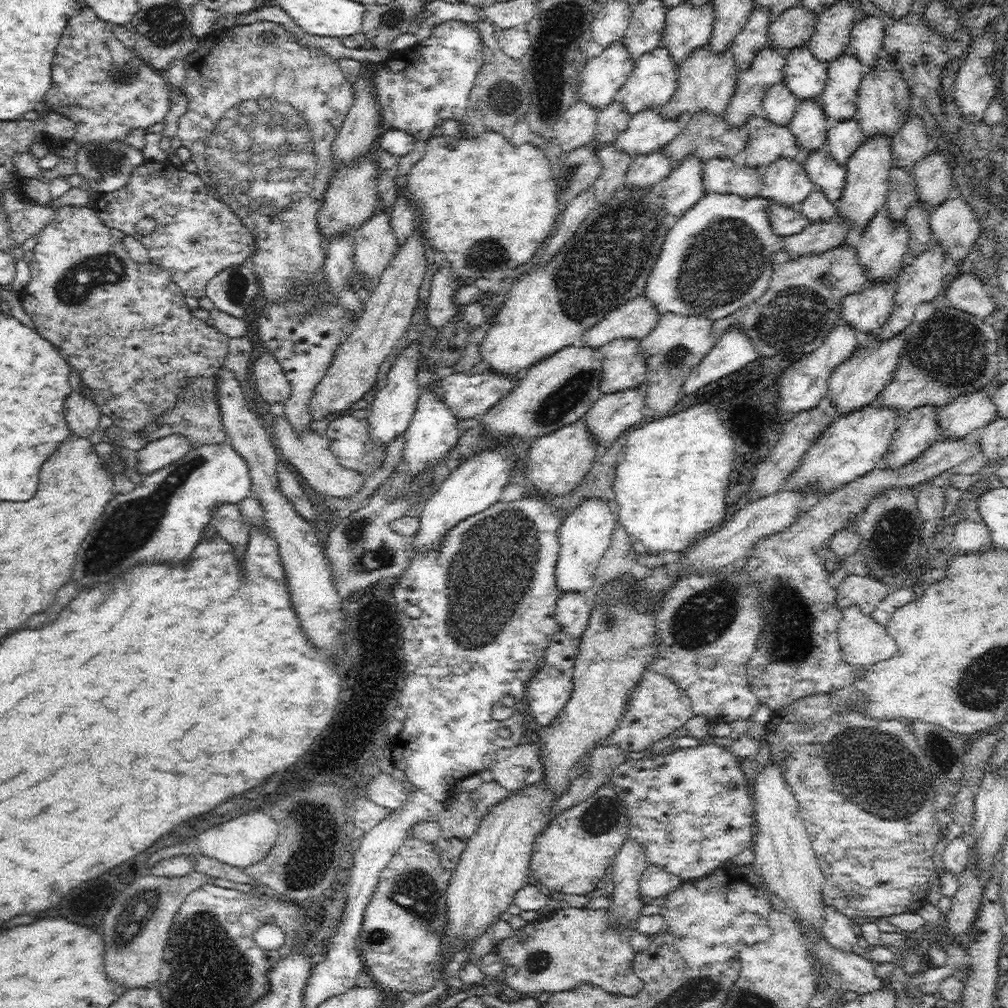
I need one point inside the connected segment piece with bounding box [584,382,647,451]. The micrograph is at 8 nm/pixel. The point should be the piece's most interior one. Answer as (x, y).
(611, 414)

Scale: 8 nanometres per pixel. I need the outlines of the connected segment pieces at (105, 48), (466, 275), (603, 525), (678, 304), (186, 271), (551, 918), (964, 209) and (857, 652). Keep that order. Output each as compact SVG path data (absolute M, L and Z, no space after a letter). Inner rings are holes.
M83 4L81 9L70 18L56 56L52 60L52 88L46 94L46 108L50 112L63 114L76 123L73 141L79 146L88 143L126 143L127 132L132 128L148 128L162 123L171 108L170 85L166 74L146 64L132 49L127 48L114 34L113 23L102 20L92 7Z
M484 131L474 136L452 136L441 135L441 136L430 136L427 139L427 145L425 146L424 156L417 161L414 167L407 173L408 184L406 184L405 192L409 196L412 202L418 202L418 206L422 209L422 220L424 224L418 222L423 236L426 236L432 246L440 252L444 252L446 260L450 262L450 268L453 274L460 280L470 280L471 282L478 280L478 278L486 278L491 283L497 283L509 276L512 272L512 268L516 266L522 266L524 262L532 260L534 252L538 250L540 242L544 242L548 236L550 236L550 228L552 224L556 222L556 216L558 216L558 194L556 194L556 180L554 180L554 166L550 166L548 158L544 156L544 152L534 146L533 144L522 144L518 148L514 148L508 139L503 134L494 131Z
M598 497L584 498L584 504L570 508L559 526L560 552L555 566L556 586L564 592L586 592L595 581L595 570L602 553L611 543L611 536L618 525L610 513L610 500Z
M706 193L688 213L677 217L653 264L643 292L653 302L656 311L660 315L672 312L716 321L752 308L755 300L768 288L775 267L772 258L774 252L781 248L781 237L774 233L768 218L772 203L774 201L760 196L744 199L734 194Z
M169 159L147 160L140 164L132 173L126 187L93 197L91 207L106 227L115 228L140 241L146 247L151 262L168 272L185 296L197 299L206 296L211 278L230 266L247 264L256 248L254 236L248 231L248 227L240 221L228 204L212 194L199 174L186 172L182 166L174 165ZM147 216L156 220L156 230L150 235L140 235L136 232L136 223Z
M567 907L556 909L549 915L540 915L536 921L528 922L521 929L513 930L510 938L495 945L496 953L501 957L502 978L508 986L528 997L534 997L541 992L562 992L572 990L584 983L592 983L606 992L617 995L632 996L643 987L643 982L633 971L633 960L637 953L630 943L632 926L614 930L607 922L606 909L592 909L587 907Z
M962 196L946 200L929 214L934 241L944 247L945 256L962 262L980 236L978 212Z
M856 605L840 611L843 619L836 633L844 662L852 666L870 667L894 656L897 644L885 625L878 624Z

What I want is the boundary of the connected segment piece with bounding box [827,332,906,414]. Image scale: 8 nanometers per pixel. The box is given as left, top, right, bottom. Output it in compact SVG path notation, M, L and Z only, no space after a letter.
M903 332L892 338L879 338L878 334L867 334L865 345L862 348L856 348L852 356L840 362L828 379L827 395L837 410L841 414L848 414L848 412L854 412L856 408L870 406L874 398L892 380L899 356L905 346L906 339Z

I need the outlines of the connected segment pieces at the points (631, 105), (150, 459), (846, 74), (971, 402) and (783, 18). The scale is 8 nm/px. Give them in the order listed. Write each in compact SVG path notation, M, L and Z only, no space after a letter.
M661 45L646 52L646 54L642 54L635 62L635 67L618 96L628 114L632 117L644 108L662 108L672 98L677 88L677 68L678 65L671 59L668 49Z
M170 434L160 440L152 440L135 453L135 458L138 460L135 470L142 475L152 474L182 458L190 450L192 450L190 442L179 434Z
M849 49L828 65L827 82L819 103L830 123L850 120L857 113L859 86L867 68Z
M966 392L937 410L940 439L964 438L972 430L984 428L996 418L997 408L989 393Z
M800 2L792 8L780 11L780 16L776 16L768 29L771 44L783 53L796 46L807 46L815 32L817 15Z

